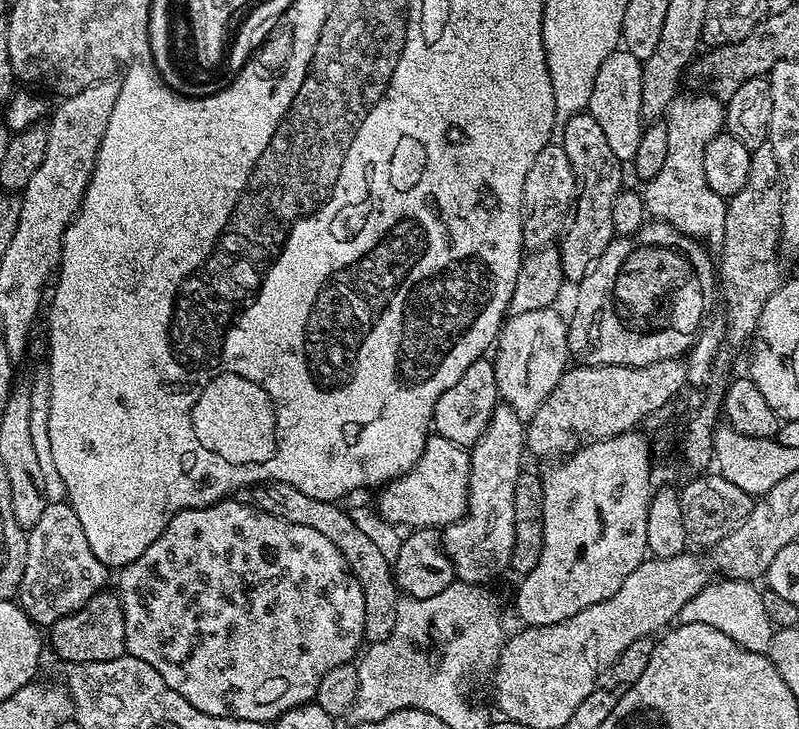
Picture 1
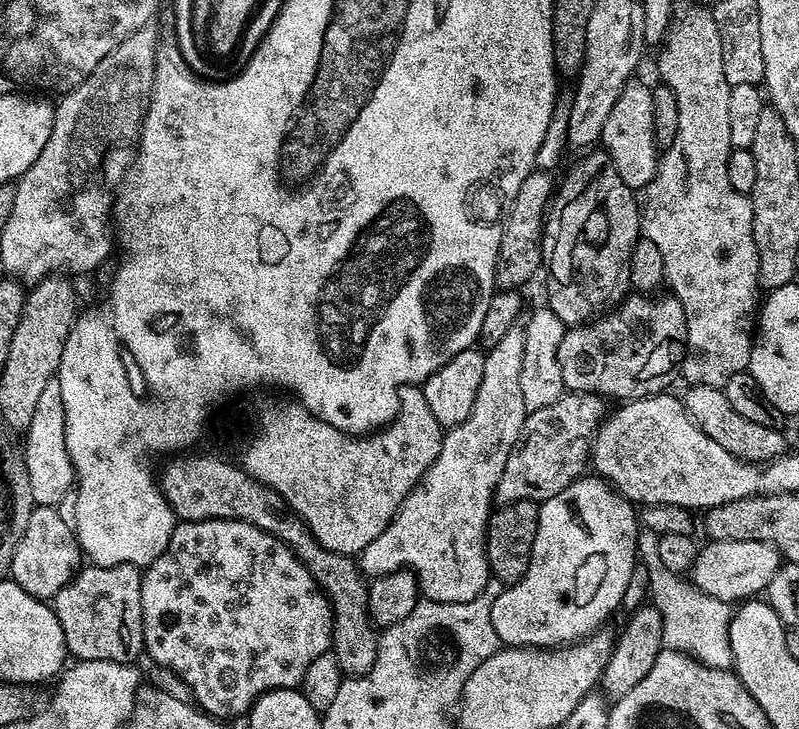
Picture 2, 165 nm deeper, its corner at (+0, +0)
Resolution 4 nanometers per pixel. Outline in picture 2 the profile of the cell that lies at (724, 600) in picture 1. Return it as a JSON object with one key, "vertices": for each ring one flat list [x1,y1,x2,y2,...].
{"vertices":[[658,562,648,568,648,588,652,591,651,603,662,614,662,634,664,648,675,648,677,652,687,652,711,668,732,668,732,651,728,627,732,621,733,605,719,600,705,592,699,592,691,583,683,584,675,572,666,570]]}

